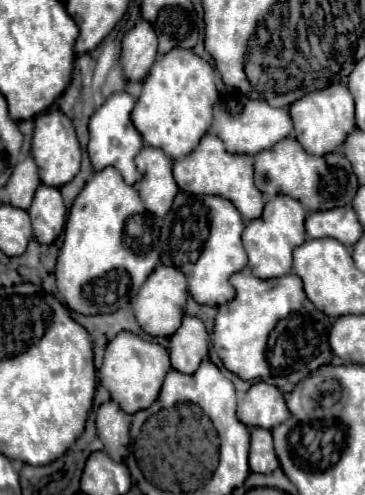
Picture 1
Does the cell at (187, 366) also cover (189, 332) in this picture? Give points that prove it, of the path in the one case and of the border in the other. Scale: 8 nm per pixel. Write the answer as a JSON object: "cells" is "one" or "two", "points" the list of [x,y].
{"cells":"one","points":[[190,367]]}

